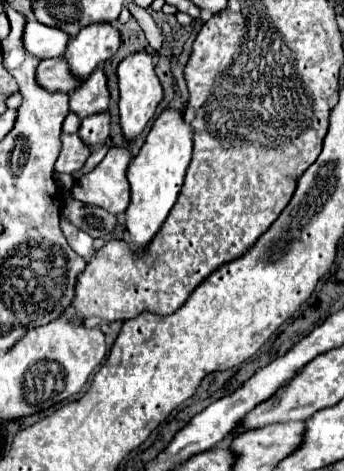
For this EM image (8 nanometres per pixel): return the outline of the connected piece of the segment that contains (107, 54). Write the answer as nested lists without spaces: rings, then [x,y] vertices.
[[[111,24],[85,26],[75,38],[69,40],[65,54],[61,56],[75,80],[83,82],[91,72],[109,60],[119,48],[119,32]]]

